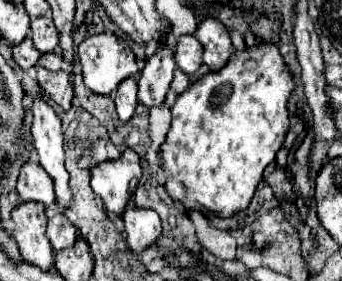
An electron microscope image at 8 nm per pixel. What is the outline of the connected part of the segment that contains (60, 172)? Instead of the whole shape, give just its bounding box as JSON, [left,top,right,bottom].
[31,97,71,207]

